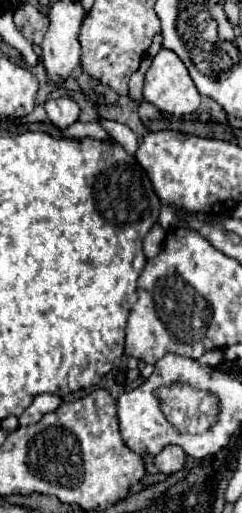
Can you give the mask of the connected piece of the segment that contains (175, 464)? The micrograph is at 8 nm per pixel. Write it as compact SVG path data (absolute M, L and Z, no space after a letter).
M168 445L168 447L164 447L164 449L154 457L154 463L156 463L158 471L162 471L162 473L166 473L166 475L172 475L172 473L184 469L186 453L184 453L182 447Z

